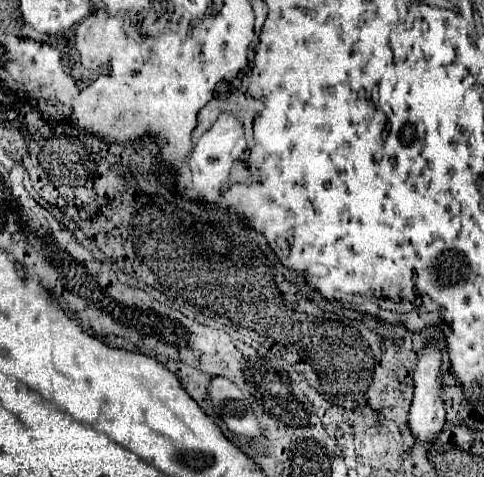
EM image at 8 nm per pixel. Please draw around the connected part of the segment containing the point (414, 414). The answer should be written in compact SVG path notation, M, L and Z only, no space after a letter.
M434 341L428 343L428 347L422 351L422 355L418 357L418 363L414 367L414 383L416 383L416 391L414 391L414 401L412 401L412 409L408 413L408 427L412 431L412 435L422 441L422 443L428 443L428 441L434 441L442 427L444 427L444 417L446 417L446 409L444 409L444 401L440 397L442 393L442 387L440 387L440 381L442 381L442 353L440 349L436 347Z

